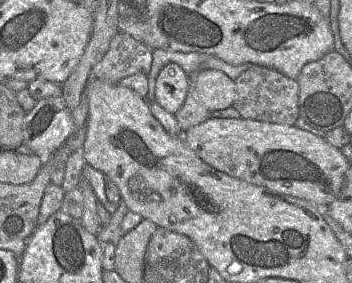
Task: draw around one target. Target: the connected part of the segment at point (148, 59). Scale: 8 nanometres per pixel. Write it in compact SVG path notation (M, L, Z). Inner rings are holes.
M118 32L109 49L95 66L94 76L111 84L142 73L148 75L152 65L152 50L127 33Z

